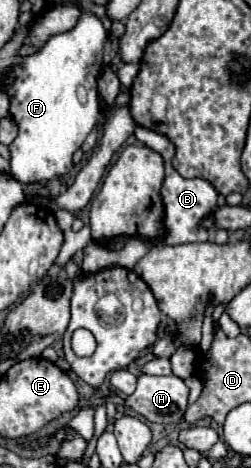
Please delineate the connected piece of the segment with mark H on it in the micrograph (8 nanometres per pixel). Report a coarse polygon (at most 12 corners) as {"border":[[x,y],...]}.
{"border":[[141,375],[123,407],[177,425],[189,387],[175,375]]}

